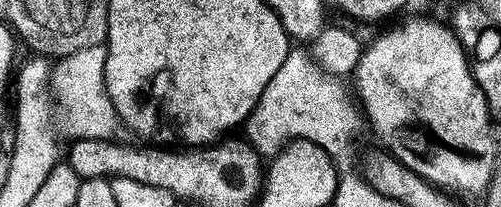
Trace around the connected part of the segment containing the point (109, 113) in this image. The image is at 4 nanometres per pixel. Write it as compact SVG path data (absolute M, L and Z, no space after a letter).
M101 45L82 48L66 58L59 58L54 66L54 90L66 113L66 126L79 138L110 138L113 135L116 105L104 81L106 51Z

